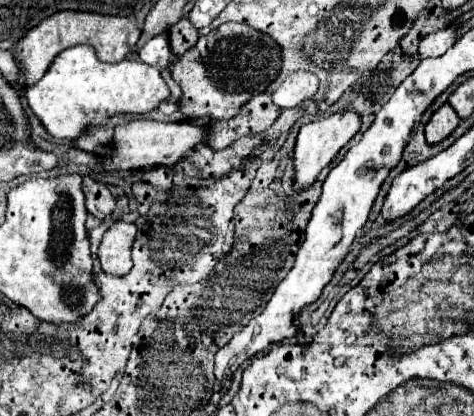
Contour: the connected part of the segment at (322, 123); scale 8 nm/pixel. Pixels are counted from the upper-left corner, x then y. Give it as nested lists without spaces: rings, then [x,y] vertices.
[[[350,109],[334,113],[328,119],[318,119],[314,123],[302,125],[298,139],[296,139],[296,147],[294,147],[294,191],[308,189],[316,181],[320,171],[332,159],[336,159],[340,149],[358,133],[358,129],[360,129],[360,119]]]

